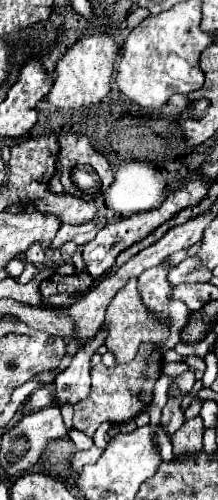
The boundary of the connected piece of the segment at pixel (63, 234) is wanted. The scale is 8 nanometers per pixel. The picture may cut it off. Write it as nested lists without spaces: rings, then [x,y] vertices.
[[[94,221],[81,225],[62,224],[50,245],[52,245],[52,249],[58,249],[58,247],[62,247],[66,241],[72,241],[72,237],[74,237],[74,235],[90,232],[94,227],[96,227],[96,223],[94,223]]]

